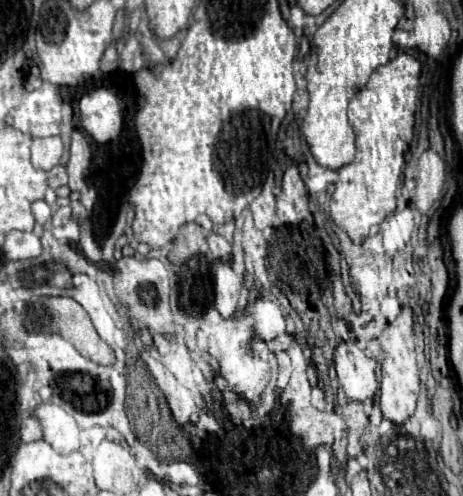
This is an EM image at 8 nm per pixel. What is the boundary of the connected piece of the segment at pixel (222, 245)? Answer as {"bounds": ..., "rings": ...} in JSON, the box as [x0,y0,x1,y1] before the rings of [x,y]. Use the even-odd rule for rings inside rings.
{"bounds":[208,233,230,261],"rings":[[[208,233],[208,245],[210,245],[210,255],[212,259],[224,259],[230,261],[230,243],[218,235],[218,233]]]}

